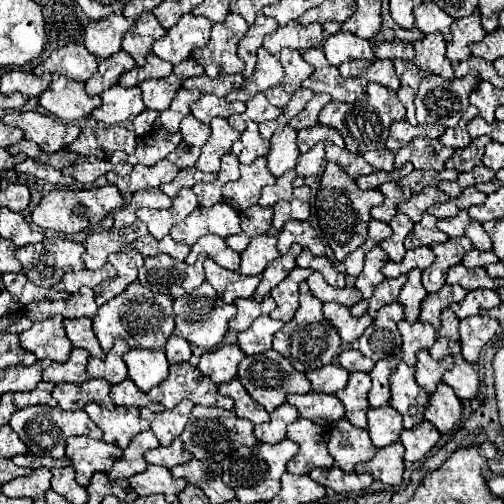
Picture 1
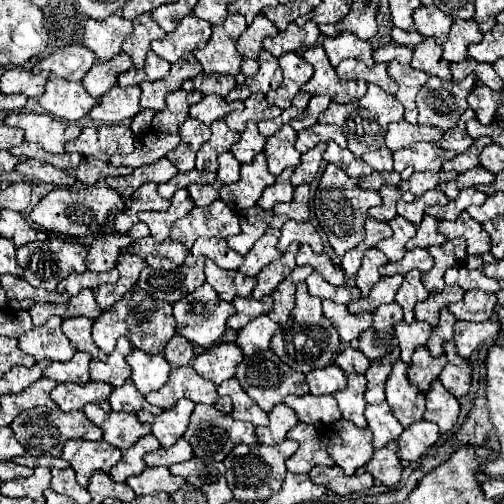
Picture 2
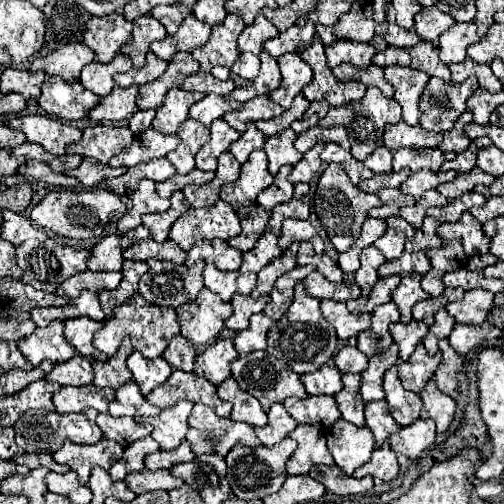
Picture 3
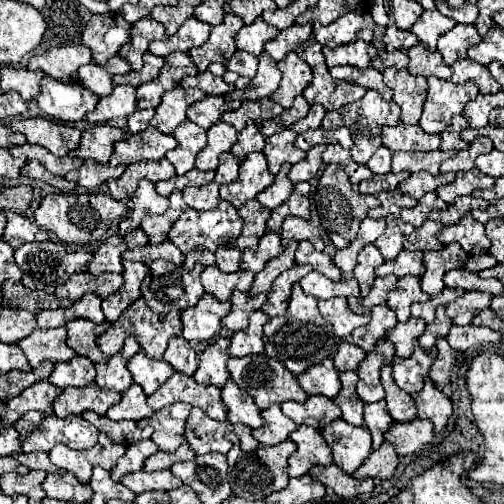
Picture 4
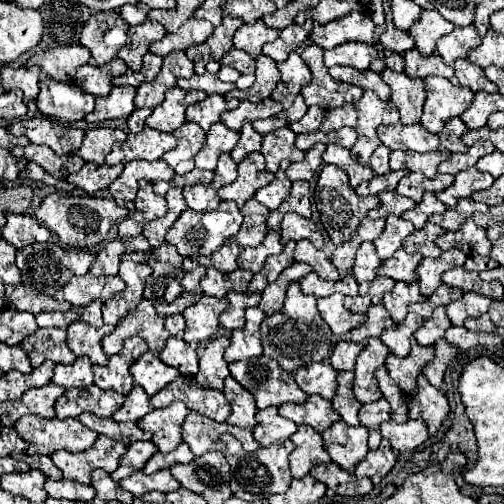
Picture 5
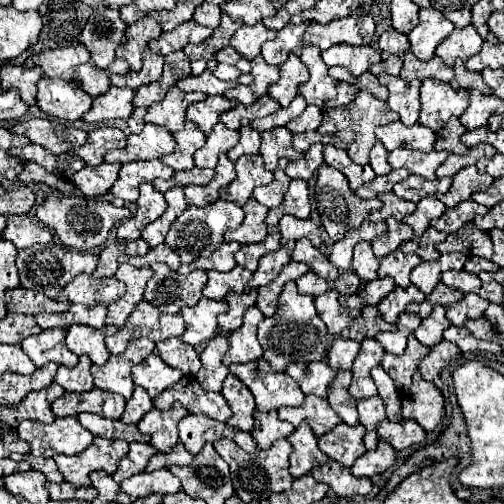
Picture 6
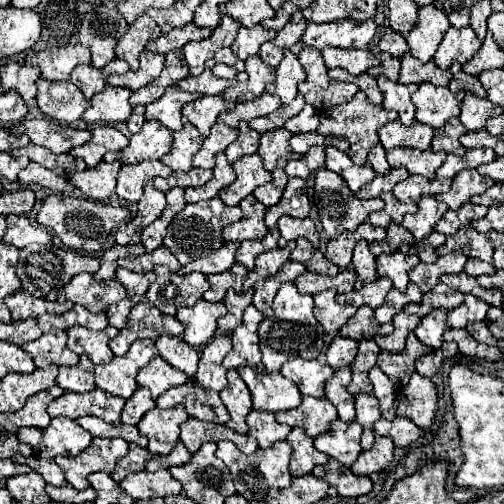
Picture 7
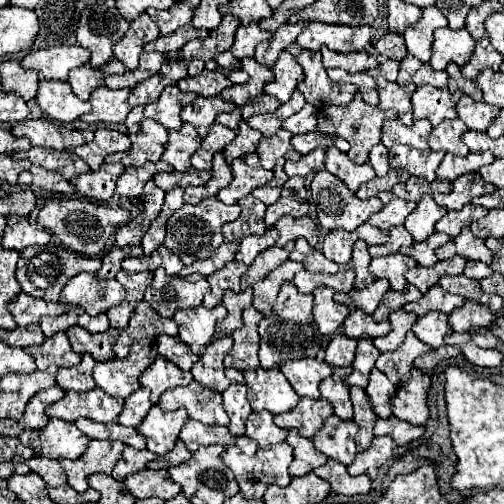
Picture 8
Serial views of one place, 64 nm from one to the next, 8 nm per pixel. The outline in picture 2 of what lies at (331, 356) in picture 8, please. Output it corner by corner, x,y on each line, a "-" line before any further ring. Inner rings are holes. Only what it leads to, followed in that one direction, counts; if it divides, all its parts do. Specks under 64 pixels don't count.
348,346
348,348
344,348
344,350
336,356
336,364
338,364
346,374
348,374
348,372
360,372
360,374
364,374
364,372
368,370
368,366
370,366
370,360
368,360
360,350

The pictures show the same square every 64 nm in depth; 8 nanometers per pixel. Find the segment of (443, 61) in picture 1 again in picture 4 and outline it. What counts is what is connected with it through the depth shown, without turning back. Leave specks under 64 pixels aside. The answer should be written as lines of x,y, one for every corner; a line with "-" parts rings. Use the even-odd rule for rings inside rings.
416,44
408,50
408,56
410,56
410,64
408,64
408,72
418,76
436,76
440,80
450,80
452,72
450,72
450,66
446,66
442,60
440,60
440,52
434,50
430,52
428,48
424,48
424,44

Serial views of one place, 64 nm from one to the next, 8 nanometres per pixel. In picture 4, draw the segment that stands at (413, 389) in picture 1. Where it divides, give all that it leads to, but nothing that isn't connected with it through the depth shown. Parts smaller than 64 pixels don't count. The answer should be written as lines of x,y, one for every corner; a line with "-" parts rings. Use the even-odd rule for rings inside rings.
390,366
382,368
382,386
386,390
386,402
388,402
388,412
394,418
394,422
412,422
416,418
416,402
410,394
400,390
396,382
392,380
392,370

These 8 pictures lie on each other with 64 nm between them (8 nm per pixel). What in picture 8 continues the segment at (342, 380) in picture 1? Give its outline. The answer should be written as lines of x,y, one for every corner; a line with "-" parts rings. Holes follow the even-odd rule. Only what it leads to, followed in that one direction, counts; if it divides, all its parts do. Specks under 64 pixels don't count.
300,358
300,360
286,360
280,366
282,374
288,378
292,388
300,396
308,398
320,398
320,382
328,376
332,376
332,368
326,362
320,362
316,358

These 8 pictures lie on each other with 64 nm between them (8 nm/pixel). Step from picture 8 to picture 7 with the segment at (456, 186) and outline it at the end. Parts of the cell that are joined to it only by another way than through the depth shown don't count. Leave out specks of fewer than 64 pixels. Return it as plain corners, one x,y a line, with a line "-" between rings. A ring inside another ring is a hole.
464,170
464,172
460,172
460,176
456,176
452,180
450,192
436,194
436,200
446,202
448,208
452,208
452,210
458,210
474,194
482,194
492,184
494,184
494,180
488,180
486,176
478,174
478,170

